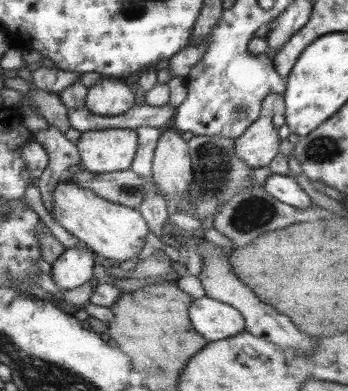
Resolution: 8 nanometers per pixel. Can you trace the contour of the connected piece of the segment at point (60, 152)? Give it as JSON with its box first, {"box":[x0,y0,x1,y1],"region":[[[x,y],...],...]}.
{"box":[35,125,83,213],"region":[[[49,125],[47,129],[35,132],[35,141],[45,147],[49,156],[47,167],[37,180],[37,187],[41,190],[48,213],[52,213],[53,188],[67,175],[69,167],[78,165],[83,168],[83,163],[77,145],[55,126]]]}

